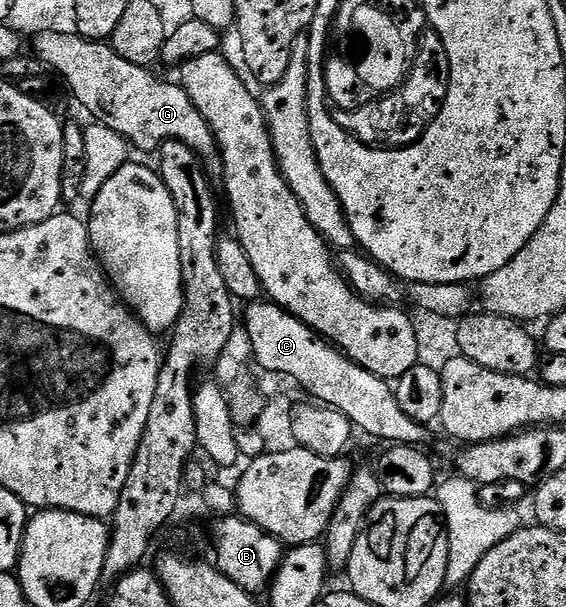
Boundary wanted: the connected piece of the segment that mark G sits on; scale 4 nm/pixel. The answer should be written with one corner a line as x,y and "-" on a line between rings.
54,31
40,33
32,38
33,49
37,57
53,73
58,73
65,80
67,88
73,92
73,97
93,116
92,120
98,125
111,127
121,137
129,142
134,150
141,153
156,154
165,141
183,143
192,153
201,158
205,166
205,176
210,182
217,183
224,178
225,165
217,148
217,140
203,115
199,115
199,107
187,95
180,84
172,85
169,81
160,81
146,66
127,63
123,55
119,55
112,44
99,41
89,41
86,37
73,34
55,34

